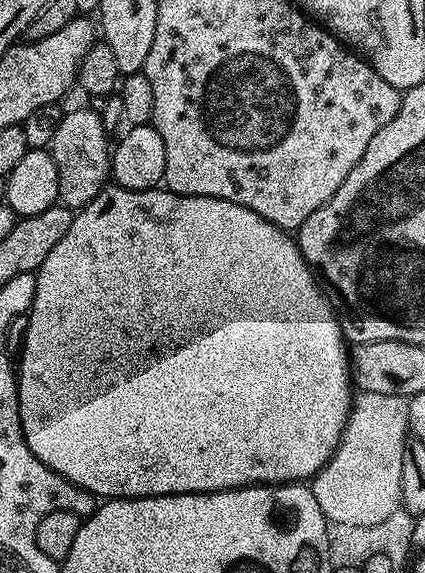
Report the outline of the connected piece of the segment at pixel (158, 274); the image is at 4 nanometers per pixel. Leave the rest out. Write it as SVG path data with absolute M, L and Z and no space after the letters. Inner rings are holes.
M107 186L100 194L96 194L96 198L92 198L92 202L77 209L72 226L68 226L68 234L64 234L64 238L60 238L60 242L56 242L56 246L52 246L52 254L48 254L48 258L44 258L44 262L38 267L36 294L28 313L28 319L25 321L25 323L27 322L26 341L22 344L22 361L17 361L16 364L18 413L28 450L32 450L32 454L37 460L44 462L44 466L48 466L64 479L71 480L78 488L88 490L96 498L112 500L135 500L141 496L171 496L189 492L223 492L233 488L246 488L250 484L293 484L309 481L332 458L342 437L344 426L350 417L352 403L350 358L348 344L343 337L342 325L336 315L335 305L331 301L331 305L326 301L325 294L318 289L319 281L316 279L315 273L302 257L302 251L291 237L289 240L286 236L289 235L283 229L260 218L260 214L256 214L236 202L207 196L178 196L169 190L133 192L127 188Z

